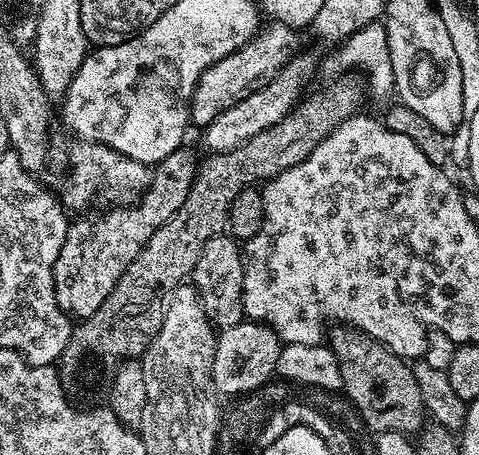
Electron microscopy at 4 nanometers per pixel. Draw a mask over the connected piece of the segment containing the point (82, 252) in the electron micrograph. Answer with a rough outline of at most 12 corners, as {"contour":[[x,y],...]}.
{"contour":[[188,147],[153,170],[140,203],[67,226],[57,304],[84,320],[187,199]]}

